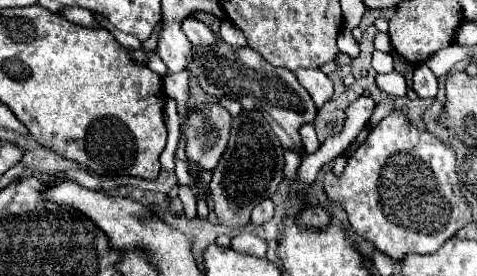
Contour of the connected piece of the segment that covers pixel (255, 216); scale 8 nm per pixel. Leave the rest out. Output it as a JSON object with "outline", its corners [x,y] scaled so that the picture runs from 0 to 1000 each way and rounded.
{"outline":[[[553,721],[545,743],[537,743],[537,757],[528,764],[528,808],[532,815],[553,815],[558,801],[566,801],[574,779],[574,736],[566,721]]]}

